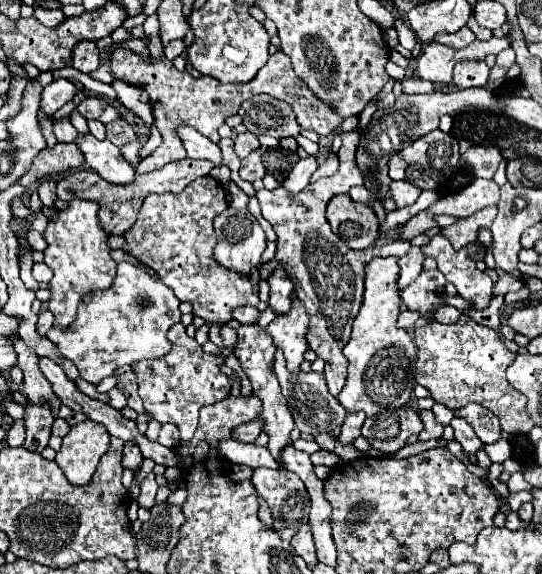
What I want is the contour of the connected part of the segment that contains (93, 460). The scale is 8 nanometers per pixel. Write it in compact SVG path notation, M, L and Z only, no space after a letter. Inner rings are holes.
M84 420L70 428L62 440L62 448L56 452L56 462L62 468L68 482L84 486L90 482L100 456L108 450L110 434L104 426Z

